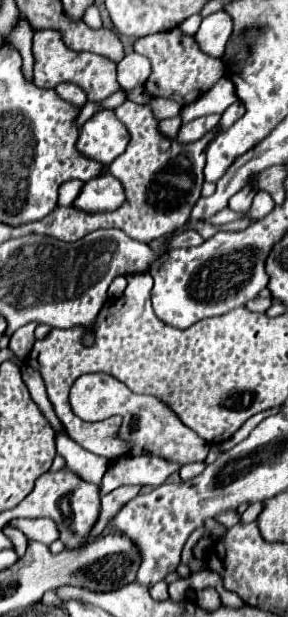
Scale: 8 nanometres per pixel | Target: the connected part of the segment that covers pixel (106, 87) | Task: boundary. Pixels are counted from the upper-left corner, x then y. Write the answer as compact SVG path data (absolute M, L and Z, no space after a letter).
M58 29L36 31L32 53L34 53L34 85L38 85L38 87L74 83L80 89L84 89L88 101L92 101L92 103L100 103L120 89L120 83L116 79L116 63L114 61L100 57L96 53L92 55L92 53L72 51L70 47L66 47L62 33Z

